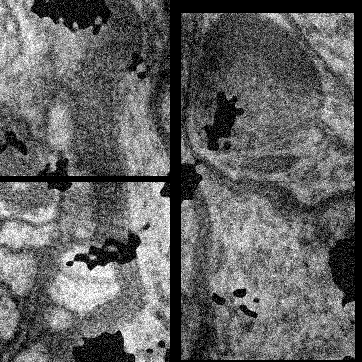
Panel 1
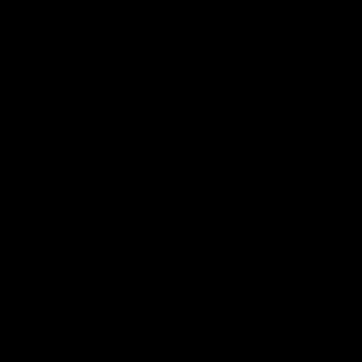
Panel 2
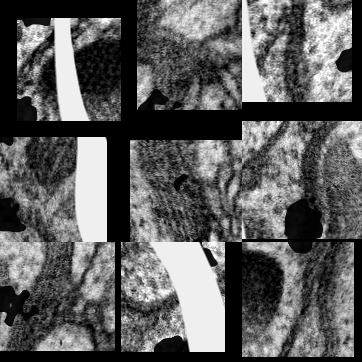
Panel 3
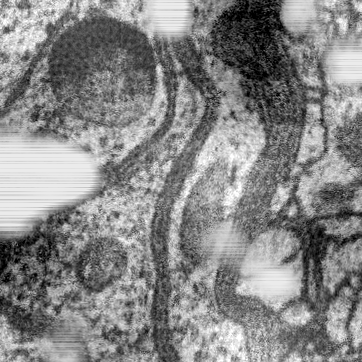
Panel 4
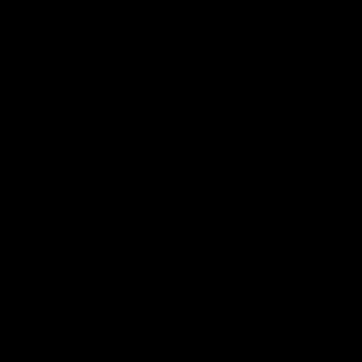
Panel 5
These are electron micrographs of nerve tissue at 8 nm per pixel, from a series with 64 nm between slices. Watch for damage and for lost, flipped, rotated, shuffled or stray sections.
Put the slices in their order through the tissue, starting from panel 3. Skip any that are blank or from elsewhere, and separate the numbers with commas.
3, 4, 1

